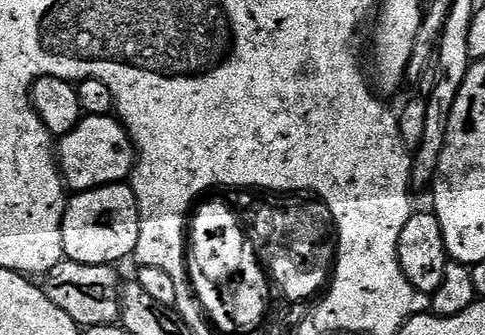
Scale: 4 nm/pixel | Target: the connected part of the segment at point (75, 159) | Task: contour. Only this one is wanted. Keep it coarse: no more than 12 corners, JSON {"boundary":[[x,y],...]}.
{"boundary":[[83,117],[61,135],[63,183],[125,183],[134,142],[117,117]]}

